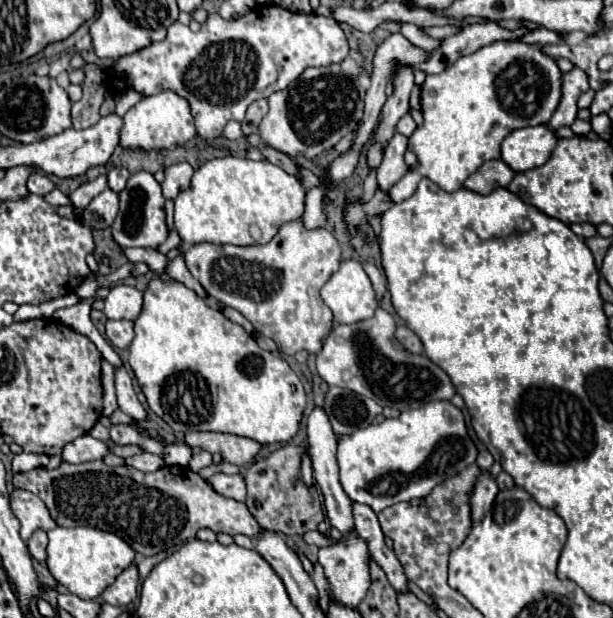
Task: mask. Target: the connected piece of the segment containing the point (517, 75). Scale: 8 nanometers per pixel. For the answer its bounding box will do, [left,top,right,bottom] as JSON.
[390,40,562,202]

